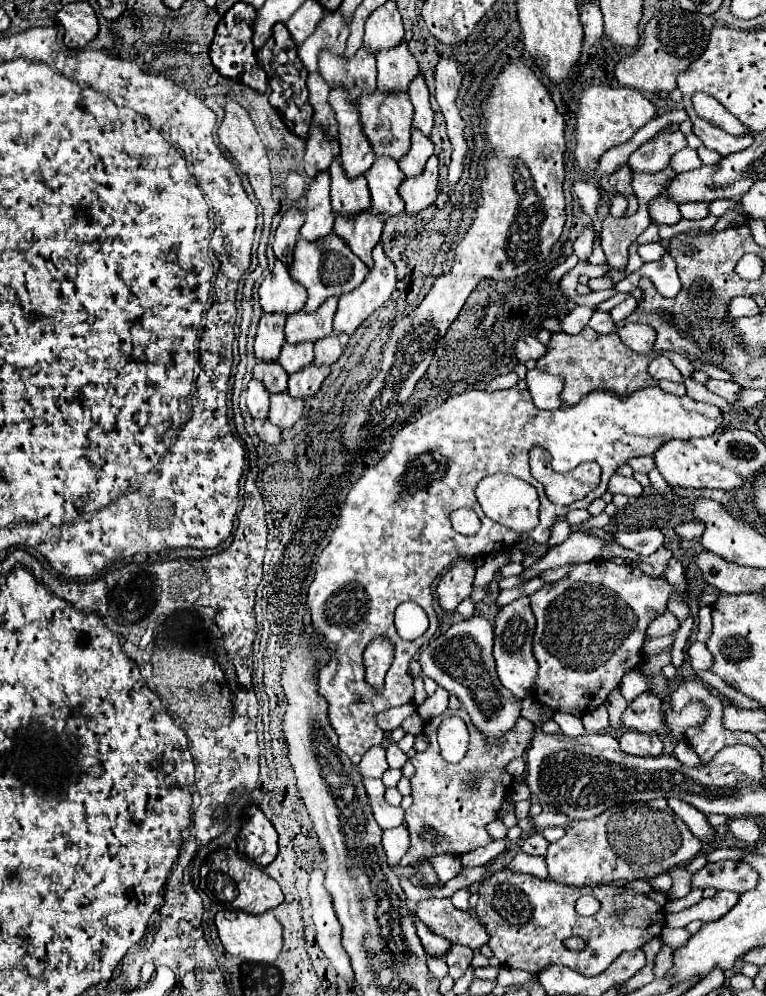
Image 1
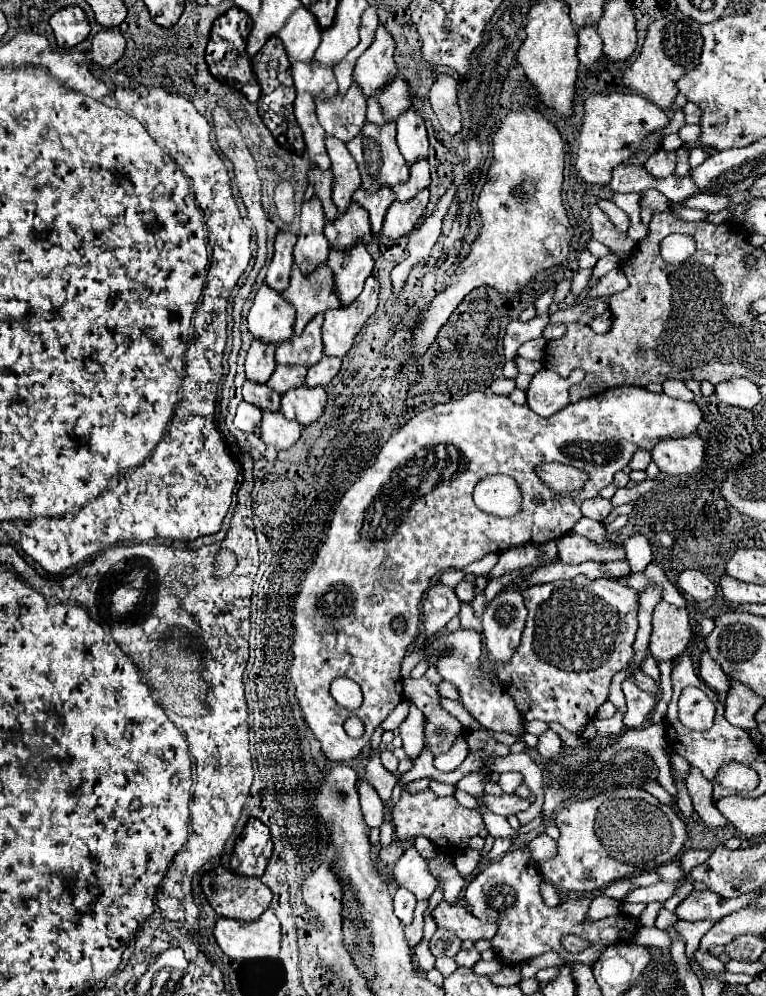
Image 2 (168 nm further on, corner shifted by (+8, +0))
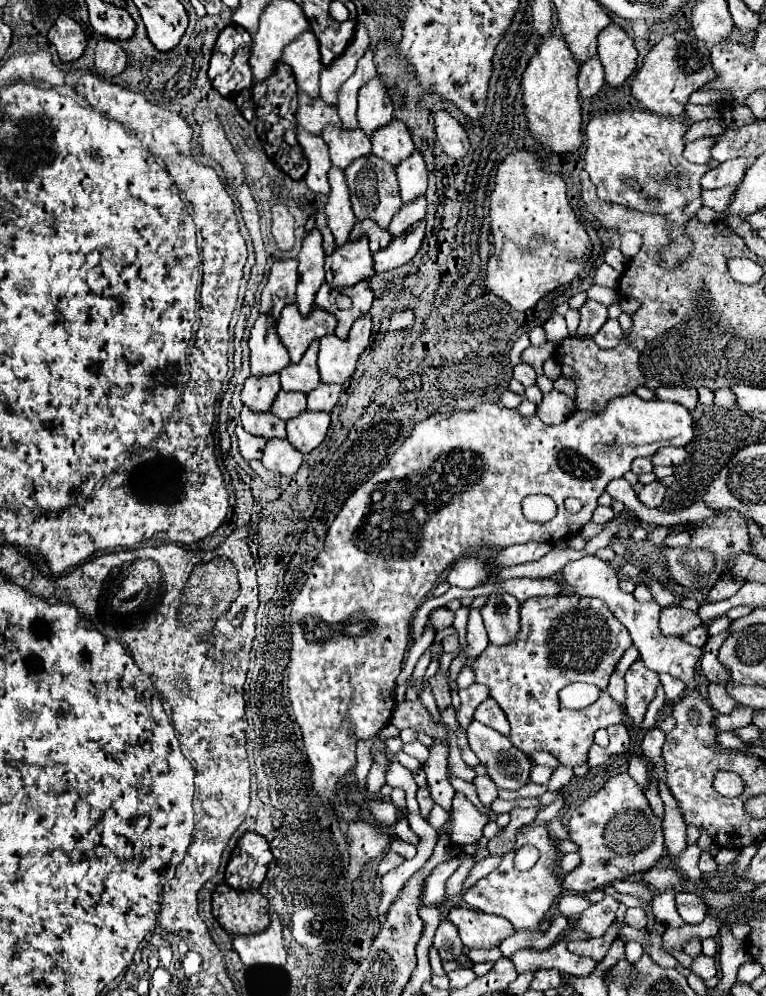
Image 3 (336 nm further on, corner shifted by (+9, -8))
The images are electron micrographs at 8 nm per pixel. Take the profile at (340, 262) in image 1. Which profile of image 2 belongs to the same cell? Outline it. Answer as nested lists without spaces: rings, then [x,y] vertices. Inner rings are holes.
[[[297,265],[291,271],[291,285],[285,289],[283,297],[295,307],[295,335],[301,335],[305,325],[319,313],[327,309],[337,309],[341,305],[337,289],[333,285],[333,273],[327,265],[321,265],[305,277]]]

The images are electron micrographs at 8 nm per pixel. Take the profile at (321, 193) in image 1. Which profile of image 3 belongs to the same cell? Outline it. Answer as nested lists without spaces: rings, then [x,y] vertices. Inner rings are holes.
[[[318,229],[306,233],[302,251],[298,255],[298,287],[296,287],[296,303],[302,315],[312,309],[314,295],[324,283],[324,249],[322,249],[322,235]]]

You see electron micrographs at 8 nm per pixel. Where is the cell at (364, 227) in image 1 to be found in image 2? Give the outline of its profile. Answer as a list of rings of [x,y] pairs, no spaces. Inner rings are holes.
[[[363,243],[355,245],[347,253],[331,249],[327,265],[329,269],[333,269],[337,295],[341,297],[343,307],[351,305],[351,301],[361,295],[367,277],[371,277],[373,273],[373,259]]]

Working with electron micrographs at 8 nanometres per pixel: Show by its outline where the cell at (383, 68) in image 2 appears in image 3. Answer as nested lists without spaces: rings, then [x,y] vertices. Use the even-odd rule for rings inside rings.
[[[374,75],[358,91],[358,125],[372,135],[374,129],[392,121],[392,101],[380,75]]]

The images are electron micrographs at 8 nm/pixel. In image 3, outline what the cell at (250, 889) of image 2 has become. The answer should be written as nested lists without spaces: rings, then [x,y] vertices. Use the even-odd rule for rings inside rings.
[[[222,883],[212,893],[212,915],[230,935],[260,933],[268,927],[268,899],[258,891],[238,891]]]

